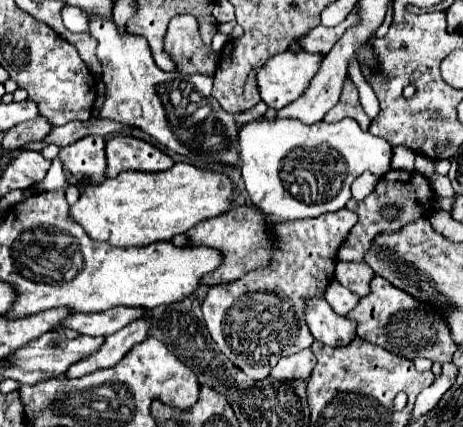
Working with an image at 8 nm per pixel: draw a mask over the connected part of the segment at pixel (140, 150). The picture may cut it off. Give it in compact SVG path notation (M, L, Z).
M115 136L107 140L107 170L105 176L117 176L123 170L137 172L163 172L173 166L173 160L151 146L133 136Z

